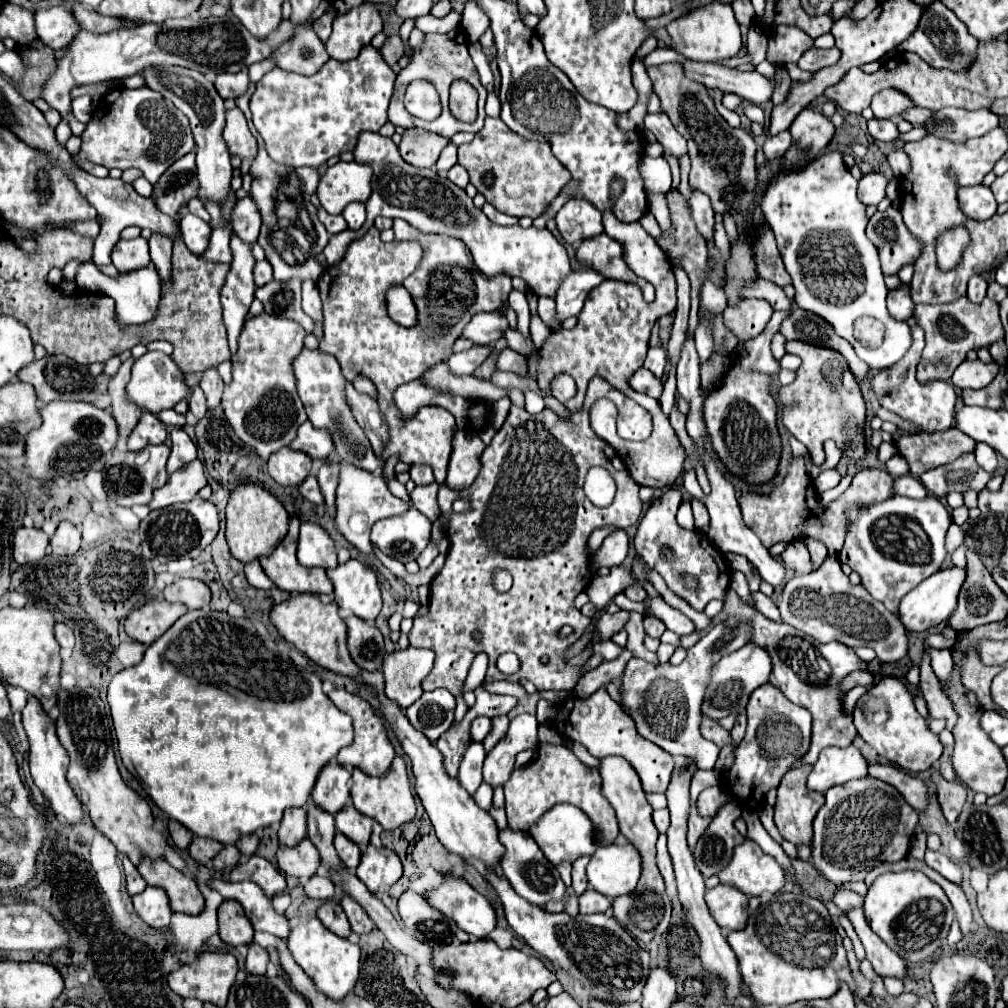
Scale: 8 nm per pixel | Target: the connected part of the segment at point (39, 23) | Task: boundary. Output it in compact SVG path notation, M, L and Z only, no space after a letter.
M55 6L35 12L35 32L45 46L61 50L79 32L79 26L69 10L65 10L63 6Z

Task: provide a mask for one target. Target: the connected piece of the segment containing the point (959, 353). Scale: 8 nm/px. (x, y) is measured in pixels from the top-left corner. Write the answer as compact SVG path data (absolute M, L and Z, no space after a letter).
M967 296L955 300L951 304L919 304L915 306L917 324L925 330L925 348L921 362L917 366L917 380L919 382L933 382L933 380L949 380L953 370L965 360L969 350L979 350L991 346L995 340L1003 338L1003 326L999 320L999 304L991 298L985 298L981 304L971 304Z

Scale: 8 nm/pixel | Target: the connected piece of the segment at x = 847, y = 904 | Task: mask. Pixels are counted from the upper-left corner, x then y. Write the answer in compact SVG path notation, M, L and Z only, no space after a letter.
M837 888L835 896L833 896L833 902L841 910L853 910L853 908L861 908L863 906L863 896L859 896L855 892L849 892L849 890L843 890L843 888Z

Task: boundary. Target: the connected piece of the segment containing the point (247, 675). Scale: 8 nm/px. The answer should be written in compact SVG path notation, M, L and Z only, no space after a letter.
M209 608L189 610L159 640L155 640L147 648L143 660L137 666L121 670L109 684L107 700L111 706L111 718L113 718L113 726L117 732L119 754L121 754L125 768L129 770L129 764L131 764L143 790L173 820L181 822L195 836L207 836L211 840L219 840L221 844L237 842L239 836L243 836L243 834L253 834L259 828L279 822L283 812L291 806L305 806L305 802L311 794L311 788L315 784L315 778L317 778L319 770L323 768L323 764L327 764L331 758L335 758L337 752L343 746L351 744L351 740L353 740L351 716L347 716L343 710L339 710L327 698L327 694L323 694L319 676L305 668L305 658L299 656L297 650L289 642L285 642L283 638L279 638L275 634L267 634L267 636L259 638L255 626L249 620L229 618L227 612L215 612Z

